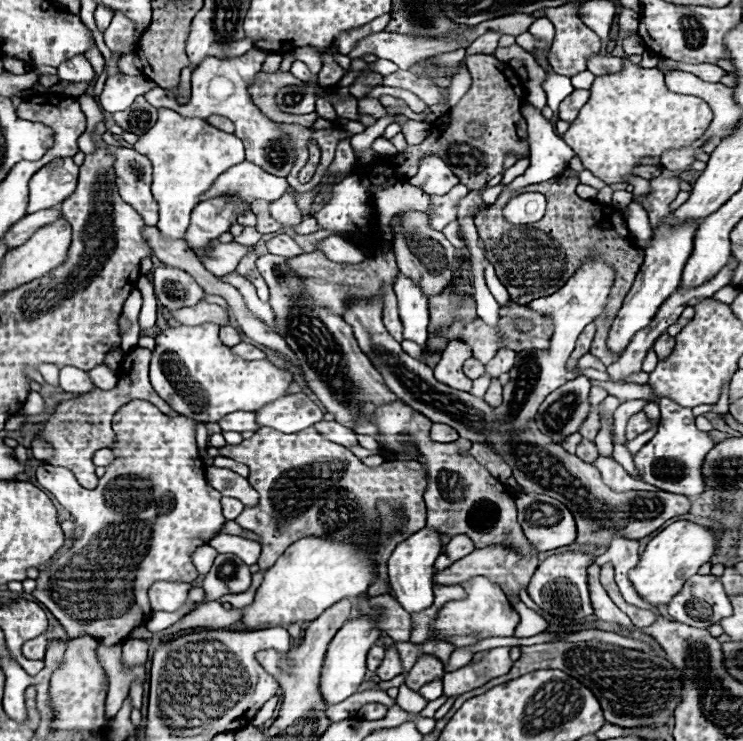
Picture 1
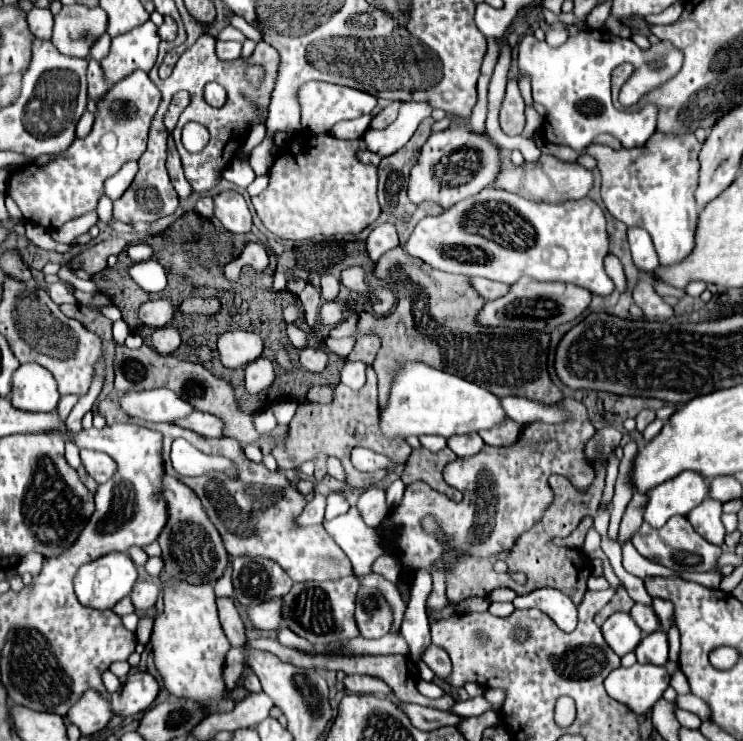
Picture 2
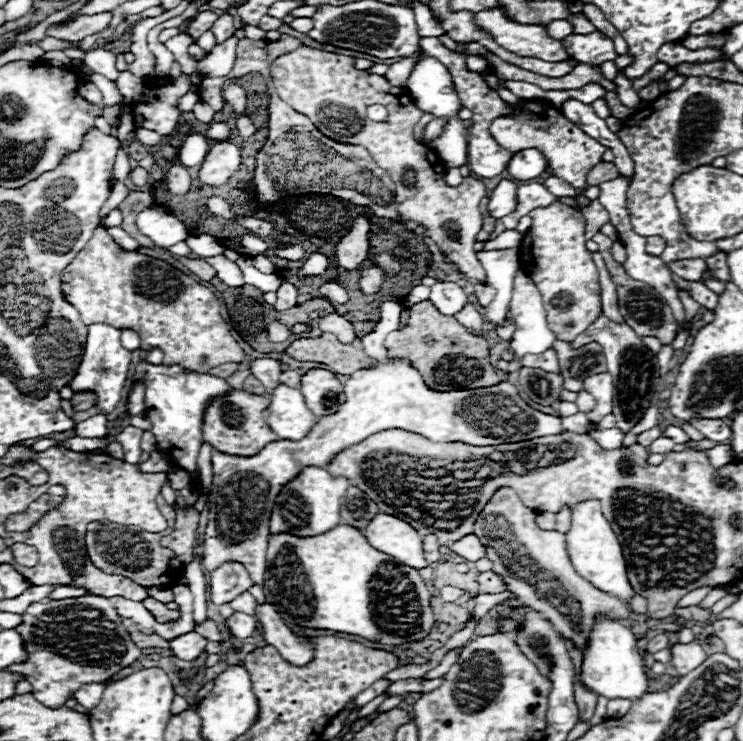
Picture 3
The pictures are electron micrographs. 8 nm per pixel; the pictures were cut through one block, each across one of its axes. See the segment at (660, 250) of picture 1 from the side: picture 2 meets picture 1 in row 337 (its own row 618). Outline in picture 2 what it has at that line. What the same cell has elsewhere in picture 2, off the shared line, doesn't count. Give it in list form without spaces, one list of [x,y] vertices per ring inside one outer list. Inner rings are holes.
[[[616,612],[612,614],[604,624],[602,624],[602,634],[610,648],[618,654],[624,656],[626,652],[632,652],[640,640],[642,632],[638,630],[638,624],[634,618],[630,618],[628,612]]]

